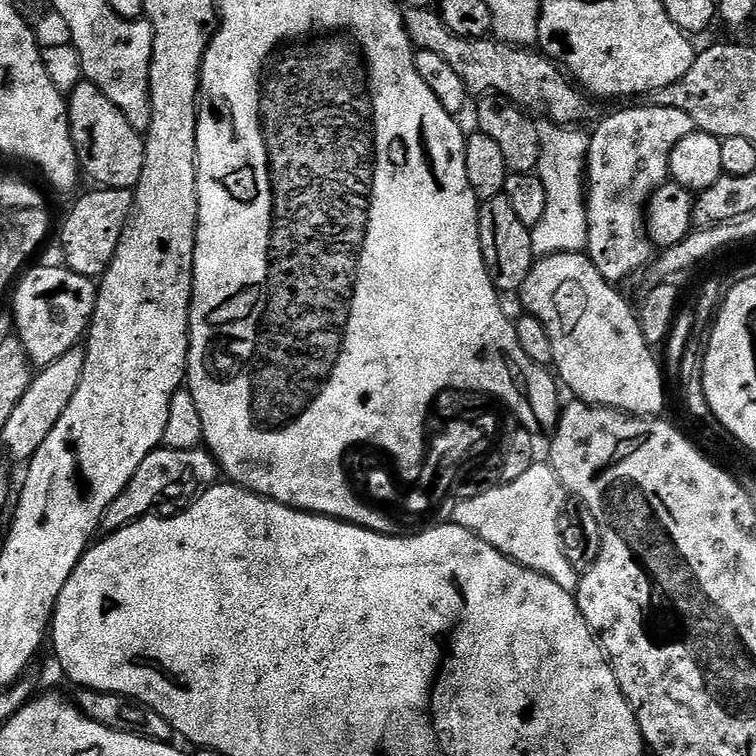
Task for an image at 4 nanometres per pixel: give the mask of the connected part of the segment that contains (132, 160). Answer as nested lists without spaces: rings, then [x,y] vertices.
[[[80,82],[73,90],[68,100],[68,122],[72,133],[72,142],[77,149],[86,152],[86,176],[97,180],[97,185],[105,188],[135,189],[137,182],[142,178],[144,165],[145,137],[126,122],[126,114],[102,94],[102,90],[94,84]]]

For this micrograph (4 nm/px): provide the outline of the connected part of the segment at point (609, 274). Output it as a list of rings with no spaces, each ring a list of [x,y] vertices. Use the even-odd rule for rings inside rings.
[[[648,102],[645,108],[624,108],[621,112],[616,112],[613,116],[606,117],[596,129],[591,129],[590,139],[588,141],[588,162],[586,165],[586,199],[588,201],[588,247],[586,249],[586,255],[598,270],[598,274],[602,274],[602,278],[606,278],[610,282],[620,282],[616,280],[624,280],[627,276],[632,276],[635,272],[642,271],[648,263],[648,267],[653,263],[654,245],[652,239],[648,237],[646,205],[652,199],[653,192],[658,191],[662,185],[669,183],[668,159],[674,150],[674,146],[678,146],[678,142],[682,142],[682,138],[686,138],[686,134],[694,131],[697,131],[696,123],[692,121],[690,114],[686,114],[686,110],[674,110],[666,106],[658,106],[654,102]]]

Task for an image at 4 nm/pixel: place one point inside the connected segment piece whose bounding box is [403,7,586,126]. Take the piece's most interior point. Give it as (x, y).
(535, 83)

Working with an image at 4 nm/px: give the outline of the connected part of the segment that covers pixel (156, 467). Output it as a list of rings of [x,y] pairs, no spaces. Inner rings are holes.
[[[163,446],[155,448],[150,454],[146,454],[146,458],[142,458],[142,466],[138,466],[138,470],[134,470],[134,478],[126,482],[126,490],[122,490],[122,494],[118,494],[114,502],[110,502],[100,523],[101,529],[105,533],[117,532],[136,520],[145,519],[155,509],[152,507],[159,502],[160,495],[171,484],[180,484],[187,476],[192,475],[196,475],[204,486],[211,486],[221,479],[220,464],[207,448],[203,446],[190,450],[174,450]]]

